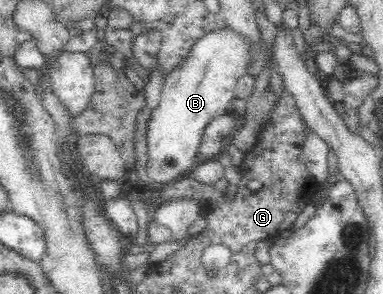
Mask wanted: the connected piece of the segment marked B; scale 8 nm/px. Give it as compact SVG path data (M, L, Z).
M225 29L197 41L187 62L165 78L159 102L152 108L145 128L146 172L153 184L173 182L198 163L195 152L201 134L212 118L223 115L235 98L235 84L238 78L245 76L247 62L248 47L233 31Z

